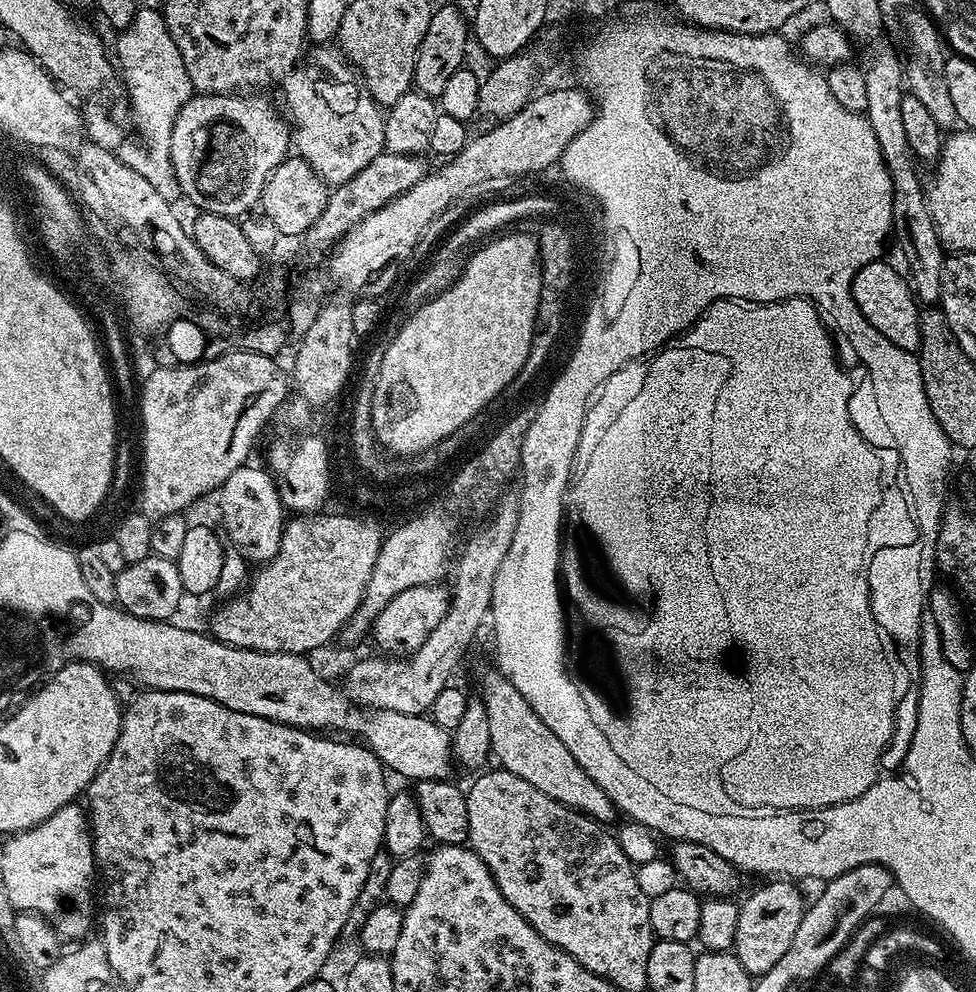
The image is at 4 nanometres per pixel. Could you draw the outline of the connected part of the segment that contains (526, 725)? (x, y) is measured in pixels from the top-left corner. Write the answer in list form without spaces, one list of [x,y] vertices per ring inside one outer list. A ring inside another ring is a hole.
[[[492,670],[492,672],[481,674],[480,692],[479,695],[484,701],[487,713],[490,714],[490,742],[495,763],[510,774],[518,774],[518,778],[526,778],[526,782],[530,782],[530,786],[542,790],[542,794],[554,798],[554,802],[565,804],[566,807],[572,808],[576,812],[582,812],[590,819],[605,826],[611,825],[611,820],[618,816],[618,809],[612,804],[612,799],[608,797],[606,790],[602,790],[602,786],[598,786],[598,782],[594,782],[594,778],[590,778],[590,774],[586,774],[586,770],[582,770],[582,766],[578,766],[574,754],[570,754],[570,750],[566,750],[566,742],[562,742],[562,738],[558,738],[558,734],[554,734],[554,730],[550,730],[550,726],[546,726],[546,722],[542,722],[542,718],[538,718],[538,714],[532,709],[530,702],[526,702],[526,698],[522,698],[522,694],[518,694],[516,687],[500,671]]]

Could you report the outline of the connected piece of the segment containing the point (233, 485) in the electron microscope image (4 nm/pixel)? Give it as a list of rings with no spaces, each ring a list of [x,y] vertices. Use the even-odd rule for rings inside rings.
[[[252,467],[234,470],[234,474],[230,474],[230,478],[226,478],[226,482],[218,490],[220,520],[224,523],[223,535],[230,541],[231,547],[240,551],[249,565],[263,566],[280,553],[286,509],[280,501],[280,492],[276,489],[272,473],[263,467]]]

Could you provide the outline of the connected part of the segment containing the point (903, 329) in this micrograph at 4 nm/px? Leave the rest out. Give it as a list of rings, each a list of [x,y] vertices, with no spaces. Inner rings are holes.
[[[883,259],[872,260],[858,274],[854,274],[852,297],[866,322],[878,330],[894,346],[904,352],[915,353],[920,346],[920,313],[918,301],[899,267],[891,268]],[[900,271],[900,272],[899,272]]]

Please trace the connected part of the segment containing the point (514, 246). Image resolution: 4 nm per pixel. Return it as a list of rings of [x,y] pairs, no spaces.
[[[513,231],[513,236],[501,235],[492,238],[483,246],[477,248],[476,253],[468,260],[468,265],[462,270],[459,278],[450,285],[445,292],[439,292],[426,304],[420,305],[415,312],[407,317],[408,321],[401,323],[396,332],[396,337],[390,342],[389,348],[382,358],[380,369],[375,372],[376,385],[373,394],[373,430],[376,441],[384,450],[393,448],[401,452],[401,457],[412,458],[417,453],[422,453],[427,448],[433,447],[440,439],[453,434],[459,428],[471,425],[471,420],[495,398],[502,390],[510,389],[511,382],[522,371],[527,355],[530,354],[534,326],[532,312],[536,312],[536,252],[532,252],[532,240],[523,240],[522,231]]]

